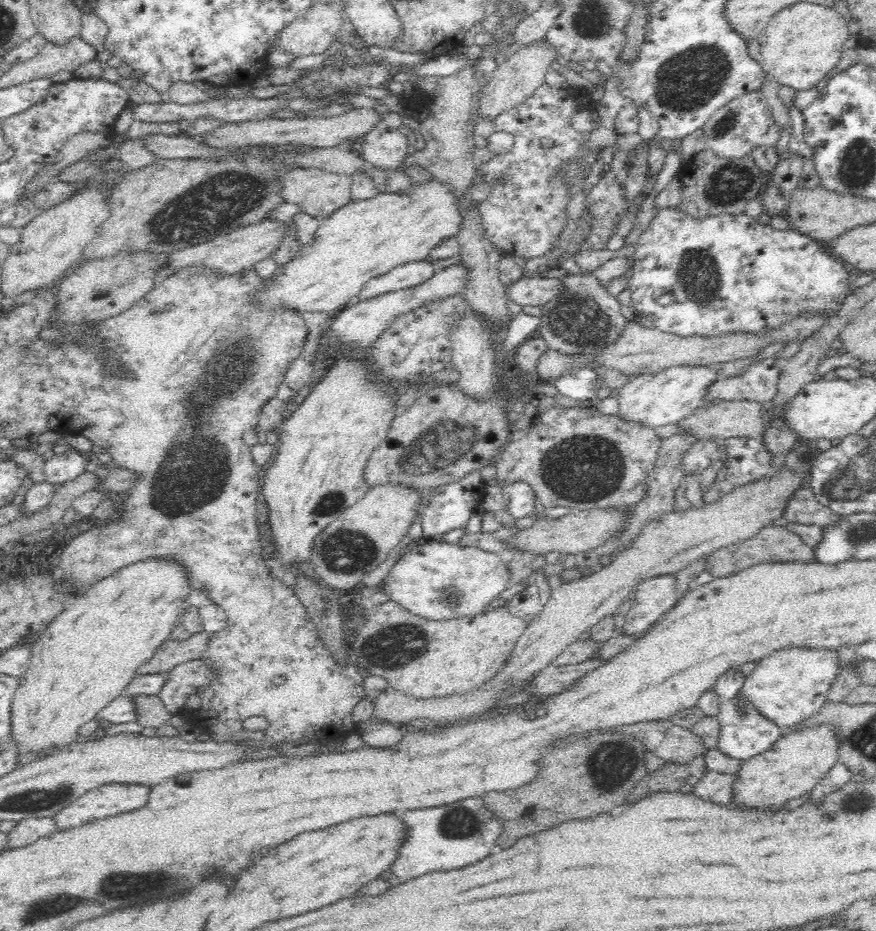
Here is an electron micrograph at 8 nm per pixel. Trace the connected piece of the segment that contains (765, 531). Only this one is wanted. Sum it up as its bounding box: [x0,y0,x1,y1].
[704,523,816,579]

